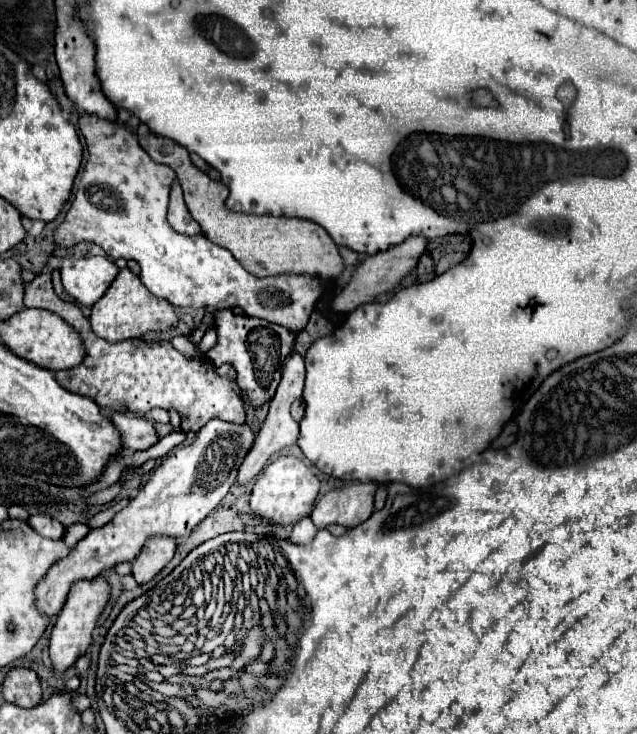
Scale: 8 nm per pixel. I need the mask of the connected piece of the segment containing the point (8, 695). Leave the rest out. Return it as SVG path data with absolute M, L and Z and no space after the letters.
M13 669L3 681L3 697L7 703L13 703L23 709L31 709L41 703L43 691L39 677L31 669Z

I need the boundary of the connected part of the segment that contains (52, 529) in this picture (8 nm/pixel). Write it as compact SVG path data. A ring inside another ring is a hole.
M31 515L27 519L27 523L41 535L45 537L51 537L51 539L61 539L63 533L65 533L65 527L53 519L53 517L47 517L47 515Z

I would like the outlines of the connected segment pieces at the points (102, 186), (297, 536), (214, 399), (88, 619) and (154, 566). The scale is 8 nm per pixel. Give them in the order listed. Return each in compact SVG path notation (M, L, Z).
M83 113L79 117L79 129L87 143L89 161L81 175L75 201L55 233L59 247L67 249L81 241L91 241L101 245L111 259L137 261L141 265L143 285L173 307L241 307L245 315L289 327L291 333L305 329L313 305L323 293L319 277L287 273L255 277L227 249L215 245L205 235L177 235L165 217L175 171L155 163L137 143L137 135L125 125Z
M305 517L305 519L301 519L301 521L297 521L293 525L293 531L291 531L289 539L293 543L297 543L297 545L305 545L305 543L309 543L313 539L313 535L317 535L317 531L319 529L313 525L313 521L309 517Z
M51 273L37 275L25 287L25 307L49 309L69 323L83 341L85 359L67 371L57 371L55 379L67 391L91 397L99 407L127 411L131 415L149 415L151 409L177 409L183 417L183 431L199 431L209 419L219 417L229 423L245 423L245 403L233 389L233 379L219 377L207 359L185 359L171 343L107 343L97 337L77 305L59 299L51 285Z
M101 575L101 579L85 579L85 583L75 583L73 591L69 593L69 599L65 601L65 607L61 609L57 623L51 631L51 661L55 671L67 671L75 661L85 655L89 643L91 643L91 631L103 613L107 601L111 597L111 585Z
M151 537L139 557L133 561L133 577L139 585L151 581L171 559L175 553L175 539L173 537Z

